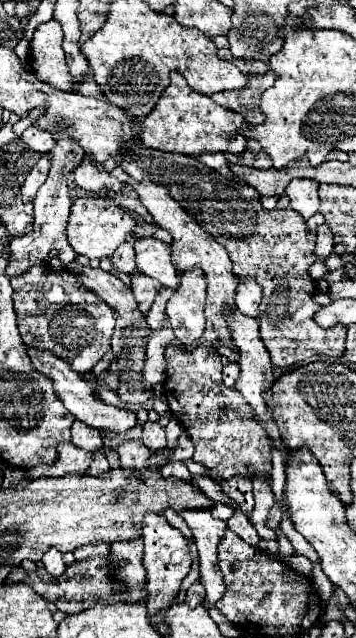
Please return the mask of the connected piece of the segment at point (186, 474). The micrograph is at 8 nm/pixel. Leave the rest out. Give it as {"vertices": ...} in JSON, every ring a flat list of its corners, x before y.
{"vertices":[[168,461,168,463,160,469,160,473,162,473,164,477,178,477,178,479,184,479,184,481,190,483,190,471,188,471,188,467,186,467,182,461]]}

